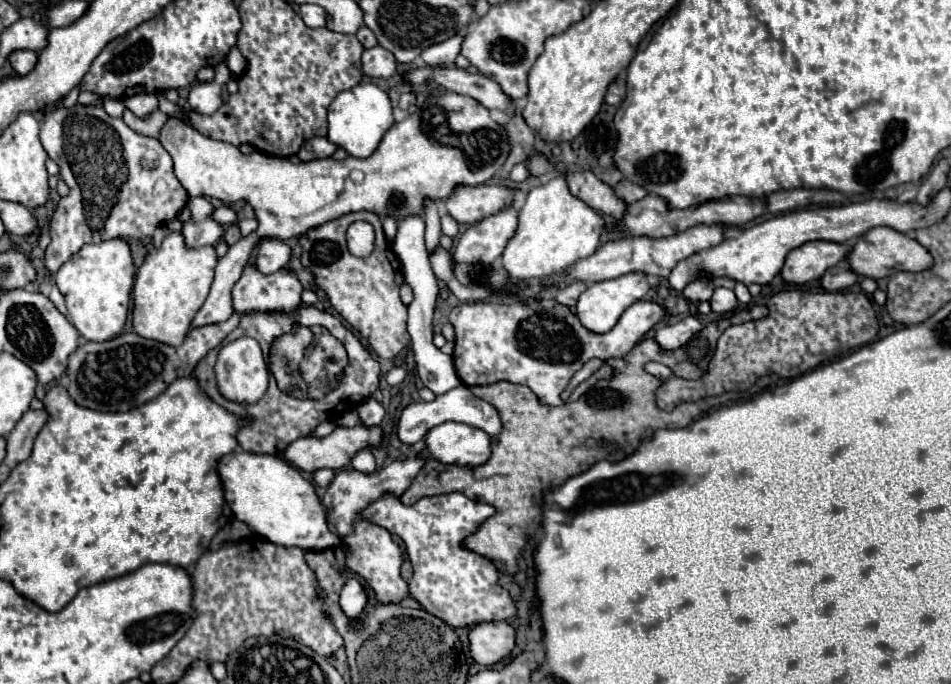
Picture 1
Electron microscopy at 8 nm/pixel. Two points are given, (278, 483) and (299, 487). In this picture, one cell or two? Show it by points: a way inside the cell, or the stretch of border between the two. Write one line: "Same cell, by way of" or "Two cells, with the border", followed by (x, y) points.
Same cell, by way of (289, 486)

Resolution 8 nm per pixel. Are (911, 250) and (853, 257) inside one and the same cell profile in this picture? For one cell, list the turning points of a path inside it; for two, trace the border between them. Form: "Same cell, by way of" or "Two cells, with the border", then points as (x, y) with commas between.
Same cell, by way of (898, 251)

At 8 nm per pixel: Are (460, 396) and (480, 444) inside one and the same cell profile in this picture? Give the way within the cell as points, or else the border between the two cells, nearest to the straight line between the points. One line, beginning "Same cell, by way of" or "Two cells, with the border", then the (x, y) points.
Two cells, with the border (422, 443), (424, 436), (433, 427), (447, 421), (464, 423), (472, 428), (481, 429), (481, 431), (484, 431), (492, 438)

